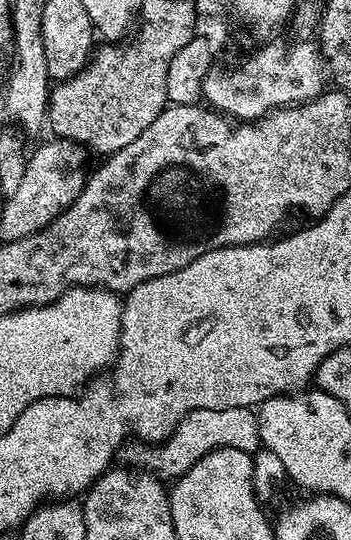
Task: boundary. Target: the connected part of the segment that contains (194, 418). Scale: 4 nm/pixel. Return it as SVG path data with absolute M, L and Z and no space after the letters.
M254 409L195 410L178 422L177 428L167 440L154 443L152 446L145 442L130 443L124 449L123 460L125 456L126 462L129 463L126 465L136 466L161 478L166 478L165 476L180 478L187 470L191 470L191 466L195 466L195 462L199 462L199 458L220 448L234 448L252 454L260 447L262 447L261 435Z

